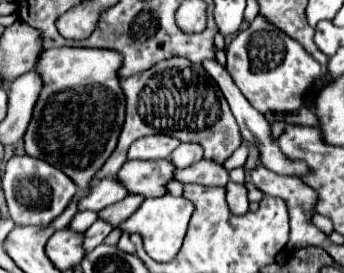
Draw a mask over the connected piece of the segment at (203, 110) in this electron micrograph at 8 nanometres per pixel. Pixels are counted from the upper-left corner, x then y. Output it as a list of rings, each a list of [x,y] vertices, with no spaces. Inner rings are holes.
[[[171,57],[167,61],[155,63],[151,69],[137,73],[135,77],[121,79],[121,87],[127,95],[127,117],[115,147],[115,153],[107,159],[107,165],[99,169],[95,179],[115,177],[115,173],[123,167],[127,159],[129,145],[145,135],[171,135],[179,141],[193,141],[205,149],[205,159],[213,159],[217,163],[225,163],[231,153],[241,145],[243,137],[239,133],[239,125],[223,97],[219,87],[205,71],[195,69],[183,57]]]

